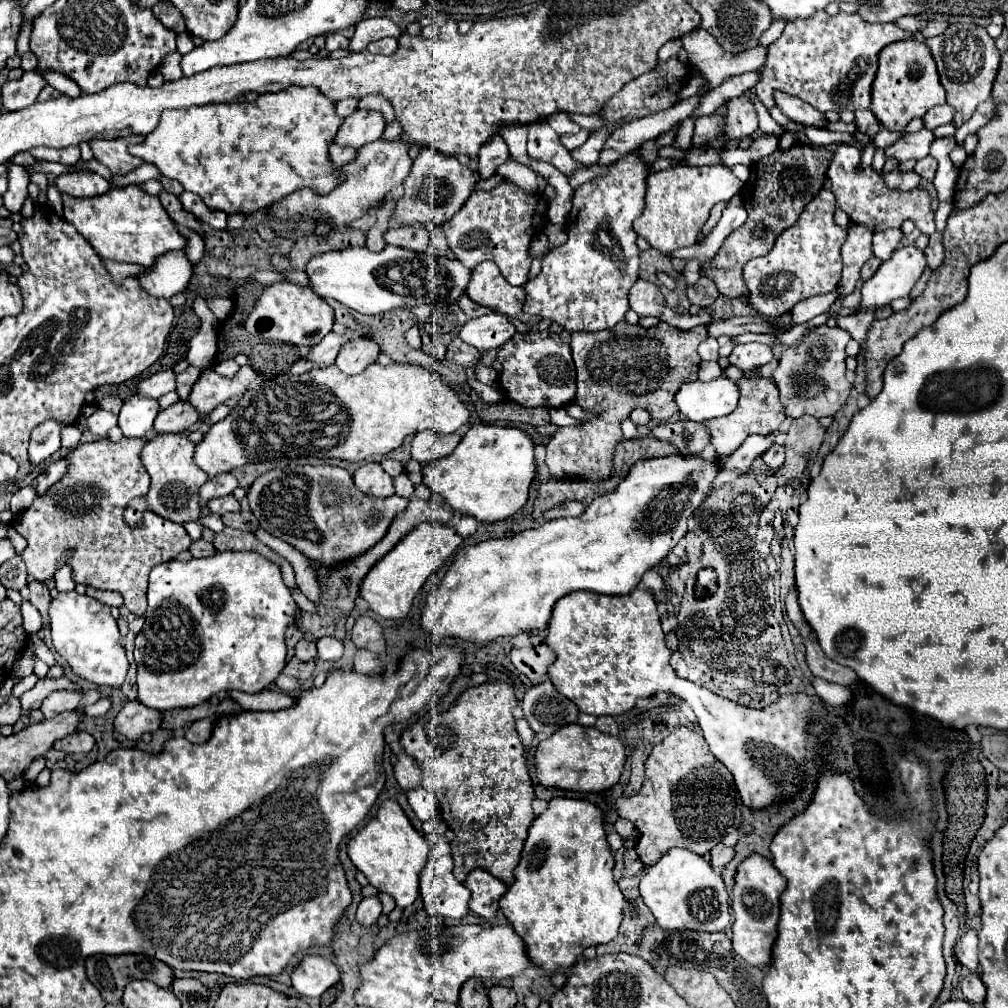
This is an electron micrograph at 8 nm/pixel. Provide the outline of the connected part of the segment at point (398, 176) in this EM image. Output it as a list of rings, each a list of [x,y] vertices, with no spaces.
[[[396,137],[392,141],[376,139],[364,147],[358,149],[356,161],[344,165],[340,171],[346,175],[346,179],[330,193],[320,195],[316,191],[310,191],[308,187],[284,197],[280,203],[272,205],[272,213],[278,219],[294,219],[310,217],[310,219],[324,219],[326,223],[332,223],[332,227],[348,227],[354,219],[362,217],[370,207],[376,207],[394,187],[398,187],[410,173],[412,159],[408,155],[410,149],[408,137]]]

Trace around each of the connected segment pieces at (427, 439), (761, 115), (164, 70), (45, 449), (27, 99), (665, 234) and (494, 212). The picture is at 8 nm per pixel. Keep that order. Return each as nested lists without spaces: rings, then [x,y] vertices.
[[[420,431],[412,439],[412,459],[426,465],[440,457],[446,457],[456,449],[460,439],[462,437],[458,433],[442,435],[436,431]]]
[[[748,91],[747,94],[750,96],[757,111],[759,130],[768,134],[782,135],[784,133],[784,128],[781,125],[778,125],[778,123],[776,123],[776,121],[770,116],[767,109],[757,99],[756,95],[750,91]]]
[[[178,51],[168,53],[168,55],[162,59],[158,71],[162,73],[162,77],[164,77],[166,81],[176,81],[176,79],[184,77],[184,75],[182,75],[182,69],[180,69],[180,59],[182,59],[182,55],[180,55]]]
[[[48,419],[46,423],[40,423],[30,437],[30,445],[28,445],[28,455],[30,461],[40,465],[44,463],[44,459],[52,457],[58,449],[60,449],[60,433],[66,425],[62,425],[56,419]]]
[[[26,71],[18,81],[6,81],[2,87],[2,101],[6,111],[16,111],[32,105],[44,89],[46,79],[38,71]]]
[[[724,165],[666,169],[652,173],[646,183],[646,207],[634,221],[634,231],[664,255],[680,247],[694,245],[704,223],[708,221],[710,209],[720,201],[730,201],[742,189],[732,169]]]
[[[514,183],[498,185],[490,191],[472,193],[460,211],[444,223],[444,235],[454,255],[468,267],[476,267],[482,261],[494,261],[512,285],[524,285],[530,275],[532,255],[530,243],[534,235],[548,223],[548,203],[538,193],[526,193]]]

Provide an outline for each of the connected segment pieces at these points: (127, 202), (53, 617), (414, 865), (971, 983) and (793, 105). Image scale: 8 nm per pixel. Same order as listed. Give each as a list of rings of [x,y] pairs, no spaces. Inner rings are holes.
[[[128,185],[124,189],[110,189],[104,195],[76,199],[62,195],[64,217],[76,231],[96,249],[102,259],[140,263],[144,267],[166,251],[184,249],[186,237],[176,229],[176,223],[170,219],[158,195],[148,195],[138,185]]]
[[[76,591],[58,593],[58,597],[50,603],[50,629],[56,651],[68,661],[74,673],[96,685],[120,687],[124,683],[128,659],[120,643],[116,619],[110,615],[108,605]]]
[[[388,799],[378,809],[376,817],[370,819],[368,825],[354,839],[350,839],[348,857],[352,859],[356,869],[368,877],[372,887],[392,895],[396,907],[406,909],[418,897],[418,879],[422,867],[426,865],[428,841],[410,825],[400,805]]]
[[[972,973],[972,975],[964,977],[962,983],[960,983],[960,989],[964,993],[964,999],[970,1001],[970,1003],[982,1003],[984,997],[986,997],[986,987],[984,987],[978,973]]]
[[[778,91],[776,93],[776,105],[784,115],[788,115],[796,123],[802,123],[802,125],[808,125],[808,127],[826,129],[828,119],[824,117],[824,113],[816,111],[814,107],[810,107],[802,99],[796,99],[796,97],[790,97],[790,95],[784,95],[784,93]]]

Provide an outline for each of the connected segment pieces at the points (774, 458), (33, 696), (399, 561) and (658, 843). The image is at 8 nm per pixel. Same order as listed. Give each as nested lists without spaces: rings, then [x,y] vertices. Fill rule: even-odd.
[[[772,445],[766,453],[764,453],[764,461],[766,465],[776,471],[782,463],[784,463],[784,445]]]
[[[60,677],[60,679],[40,679],[30,691],[26,691],[20,701],[22,701],[22,713],[26,713],[28,709],[38,709],[40,703],[54,691],[78,691],[80,693],[80,687],[74,685],[72,681],[68,681],[66,677]]]
[[[430,521],[420,523],[408,535],[404,535],[400,543],[394,549],[390,549],[366,573],[366,577],[360,583],[360,597],[368,601],[374,613],[386,619],[406,617],[424,581],[448,561],[448,557],[460,547],[460,543],[462,543],[462,537],[454,531],[454,527],[442,525],[442,523],[430,523]]]
[[[676,727],[652,747],[652,753],[646,761],[646,779],[640,791],[632,797],[618,797],[616,811],[620,817],[630,819],[642,833],[636,851],[644,867],[654,865],[672,847],[686,847],[698,855],[706,855],[742,823],[742,801],[732,773],[710,753],[702,731],[694,731],[688,727]]]

